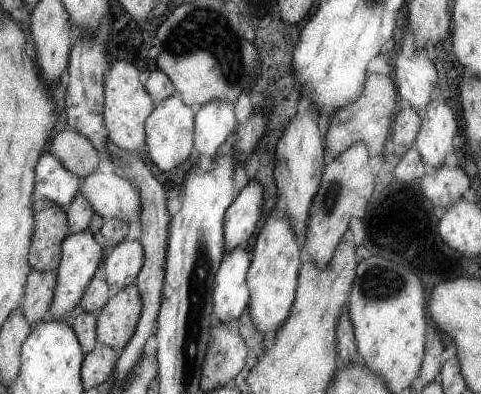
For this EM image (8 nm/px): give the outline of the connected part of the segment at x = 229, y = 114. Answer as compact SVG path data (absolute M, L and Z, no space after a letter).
M217 100L198 108L196 114L196 148L198 155L215 159L233 134L237 120L234 103Z

